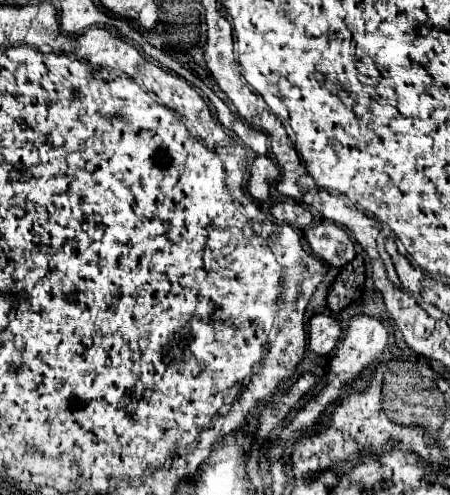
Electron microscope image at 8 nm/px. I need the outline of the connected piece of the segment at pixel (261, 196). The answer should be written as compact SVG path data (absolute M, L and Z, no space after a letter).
M257 156L251 166L251 178L249 178L249 192L255 200L265 202L269 200L269 192L273 182L279 178L279 168L269 156Z

